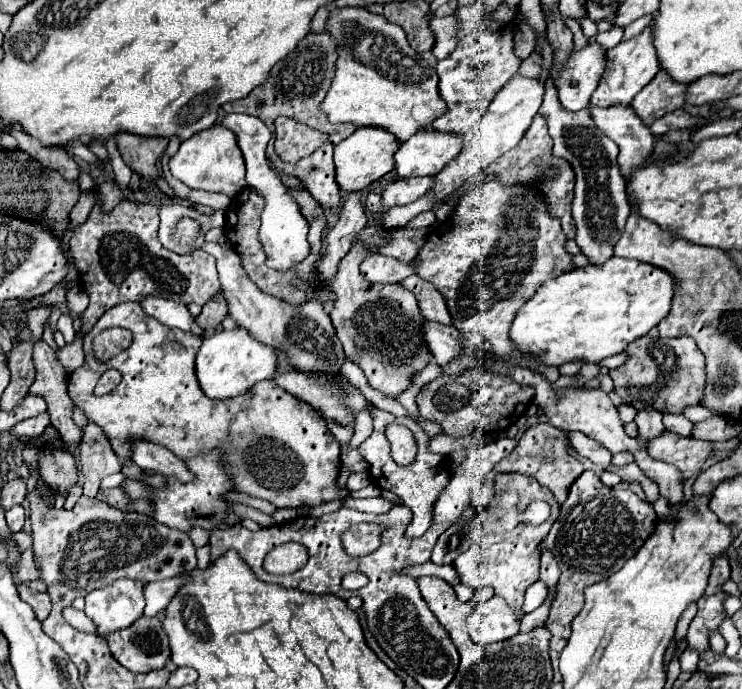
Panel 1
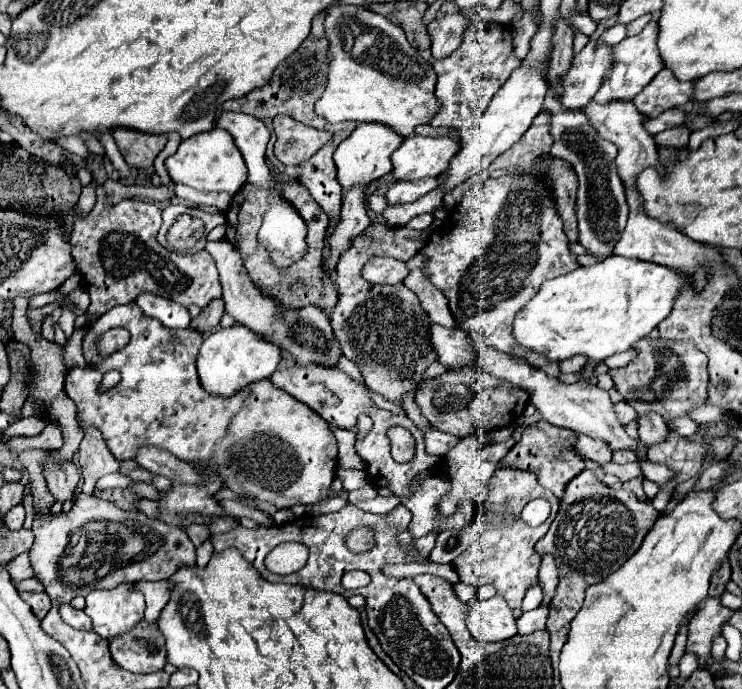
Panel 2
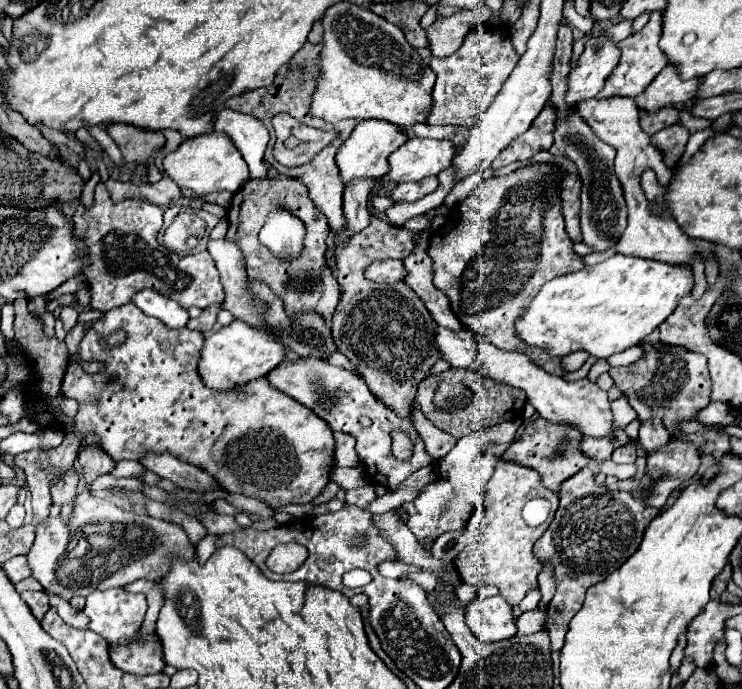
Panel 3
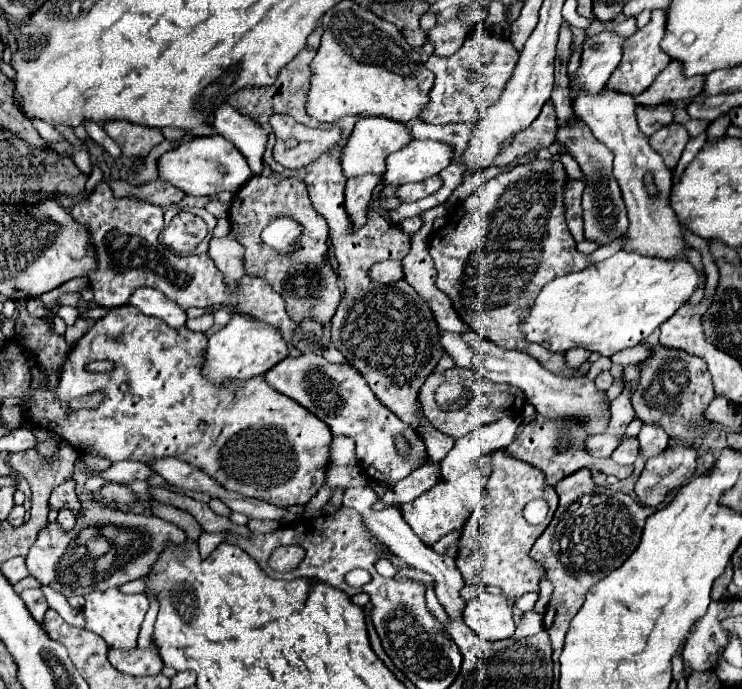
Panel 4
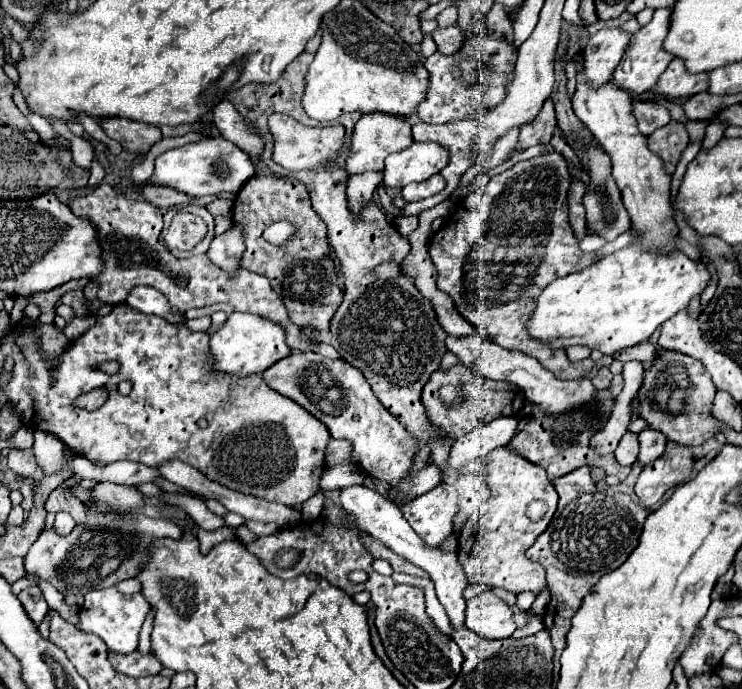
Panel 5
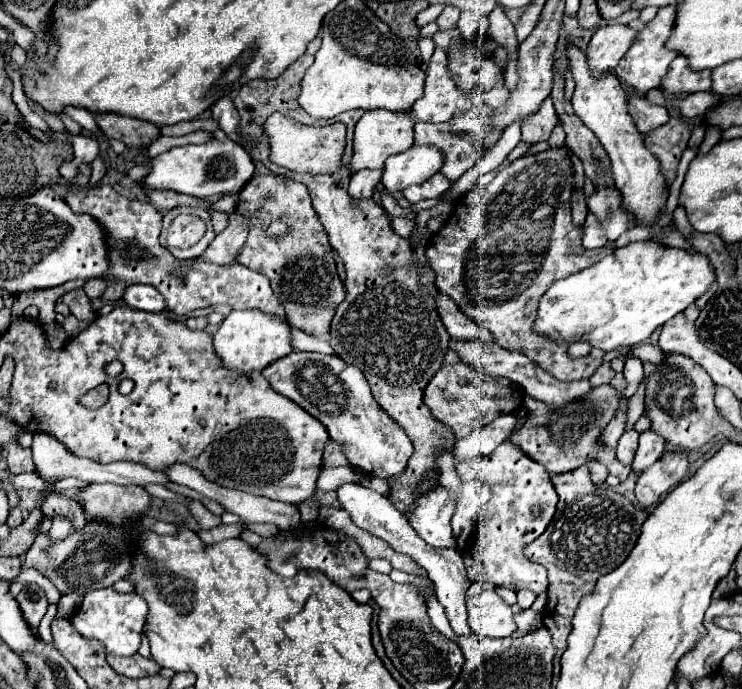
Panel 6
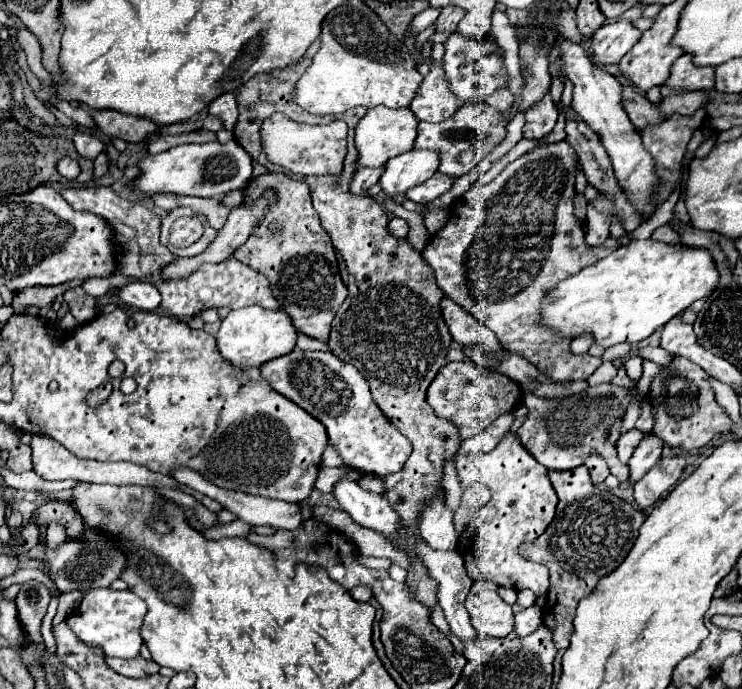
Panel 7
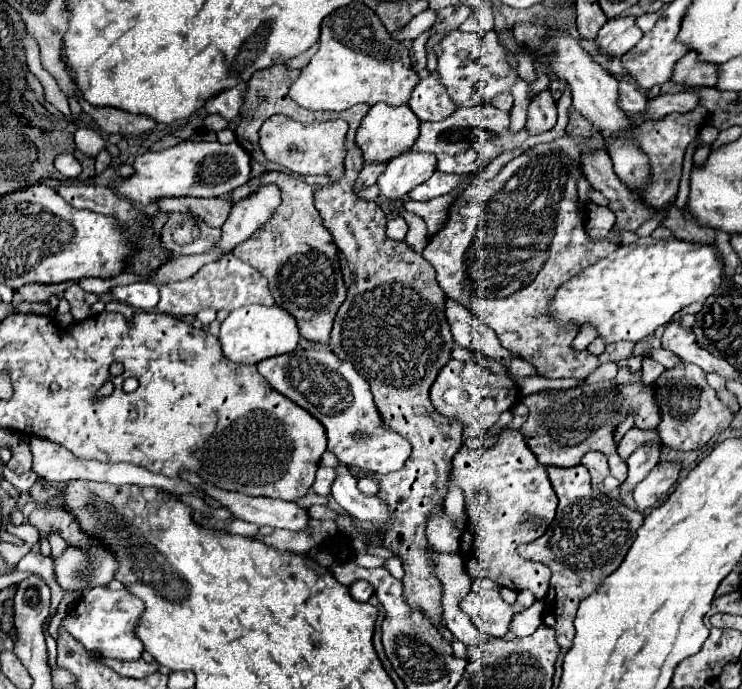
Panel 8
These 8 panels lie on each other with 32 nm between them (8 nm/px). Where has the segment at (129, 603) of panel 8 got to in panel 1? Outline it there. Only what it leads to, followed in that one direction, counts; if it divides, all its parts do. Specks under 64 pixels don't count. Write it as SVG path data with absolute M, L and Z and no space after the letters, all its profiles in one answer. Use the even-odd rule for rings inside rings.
M118 580L112 586L90 592L84 612L100 636L132 626L144 612L142 582Z

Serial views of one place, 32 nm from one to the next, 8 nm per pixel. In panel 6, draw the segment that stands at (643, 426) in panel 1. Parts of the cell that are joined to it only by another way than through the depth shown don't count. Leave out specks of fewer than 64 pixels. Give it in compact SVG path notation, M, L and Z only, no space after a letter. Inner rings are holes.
M648 430L648 432L642 432L640 434L640 446L638 446L638 450L636 450L636 456L634 456L634 460L632 460L632 472L636 474L636 476L640 476L646 468L650 468L652 464L654 464L654 460L658 460L660 456L662 456L662 452L664 452L664 440L662 440L662 436L658 436L658 434L654 434L652 430Z

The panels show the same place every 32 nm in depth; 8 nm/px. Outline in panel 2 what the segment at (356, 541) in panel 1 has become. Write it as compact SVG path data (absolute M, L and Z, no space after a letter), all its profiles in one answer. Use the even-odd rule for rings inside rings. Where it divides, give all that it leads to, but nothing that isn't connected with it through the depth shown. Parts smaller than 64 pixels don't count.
M366 528L354 530L354 532L348 536L348 548L350 548L352 552L364 552L364 550L372 548L372 534L370 534Z

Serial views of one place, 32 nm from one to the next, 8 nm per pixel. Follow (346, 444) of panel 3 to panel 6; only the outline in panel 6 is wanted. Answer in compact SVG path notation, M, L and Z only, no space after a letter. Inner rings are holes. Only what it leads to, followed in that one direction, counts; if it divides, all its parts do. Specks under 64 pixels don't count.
M328 442L326 444L326 450L324 450L324 466L342 466L346 464L346 458L342 458L342 452L340 448L334 448L334 442Z

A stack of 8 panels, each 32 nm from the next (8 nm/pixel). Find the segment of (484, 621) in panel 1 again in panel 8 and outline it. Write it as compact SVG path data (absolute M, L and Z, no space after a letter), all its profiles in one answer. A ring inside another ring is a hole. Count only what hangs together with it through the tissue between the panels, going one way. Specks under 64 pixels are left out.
M470 590L462 598L460 608L482 632L490 632L490 636L494 638L502 638L508 632L508 624L514 616L512 606L502 600L498 590Z

